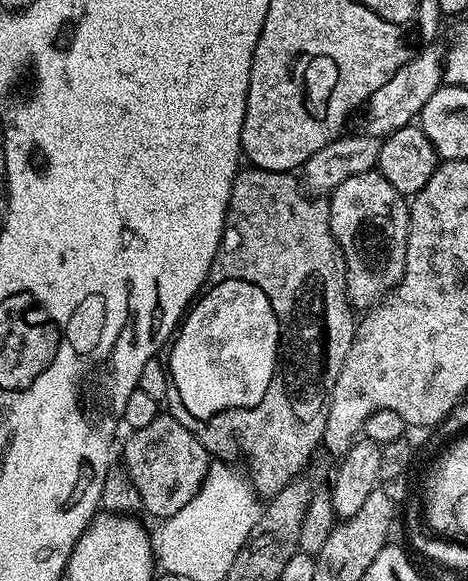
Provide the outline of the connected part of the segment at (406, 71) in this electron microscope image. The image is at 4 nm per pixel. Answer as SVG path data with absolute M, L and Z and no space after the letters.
M425 47L416 56L406 62L374 95L370 95L368 104L363 106L364 129L363 132L369 137L381 139L389 133L398 131L402 127L413 124L419 118L422 107L426 107L430 95L438 91L444 79L444 63L441 50L432 49L436 47Z

